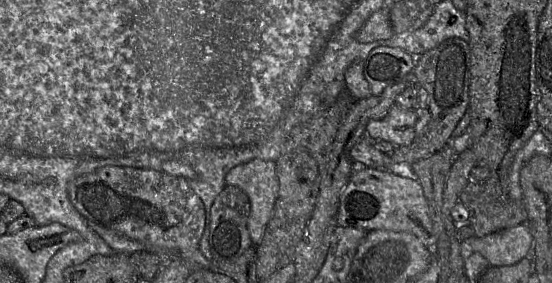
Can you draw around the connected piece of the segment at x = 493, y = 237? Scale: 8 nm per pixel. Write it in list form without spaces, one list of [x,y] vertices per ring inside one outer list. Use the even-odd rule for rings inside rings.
[[[519,224],[484,237],[469,237],[462,243],[466,252],[480,253],[490,266],[508,266],[532,254],[533,235],[527,224]]]

